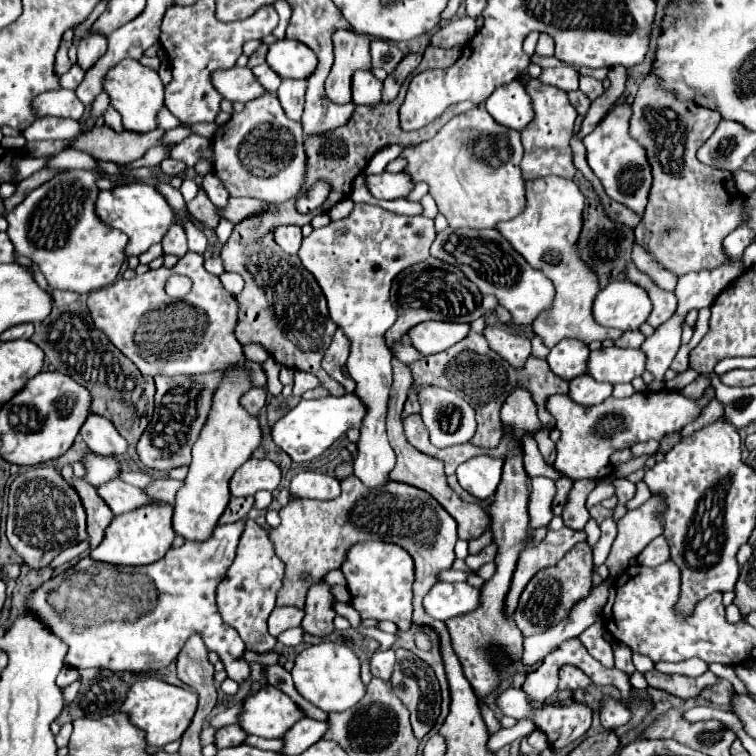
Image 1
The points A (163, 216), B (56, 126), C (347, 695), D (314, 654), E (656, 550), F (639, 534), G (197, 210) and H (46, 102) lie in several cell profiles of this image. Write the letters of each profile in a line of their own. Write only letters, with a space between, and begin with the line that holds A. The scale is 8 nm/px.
A
B
C D
E
F
G
H

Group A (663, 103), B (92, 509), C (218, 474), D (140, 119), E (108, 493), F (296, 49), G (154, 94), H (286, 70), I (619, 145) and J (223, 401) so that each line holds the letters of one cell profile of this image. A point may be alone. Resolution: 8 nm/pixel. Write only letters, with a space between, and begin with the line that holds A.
A
B
C J
D G
E
F H
I

